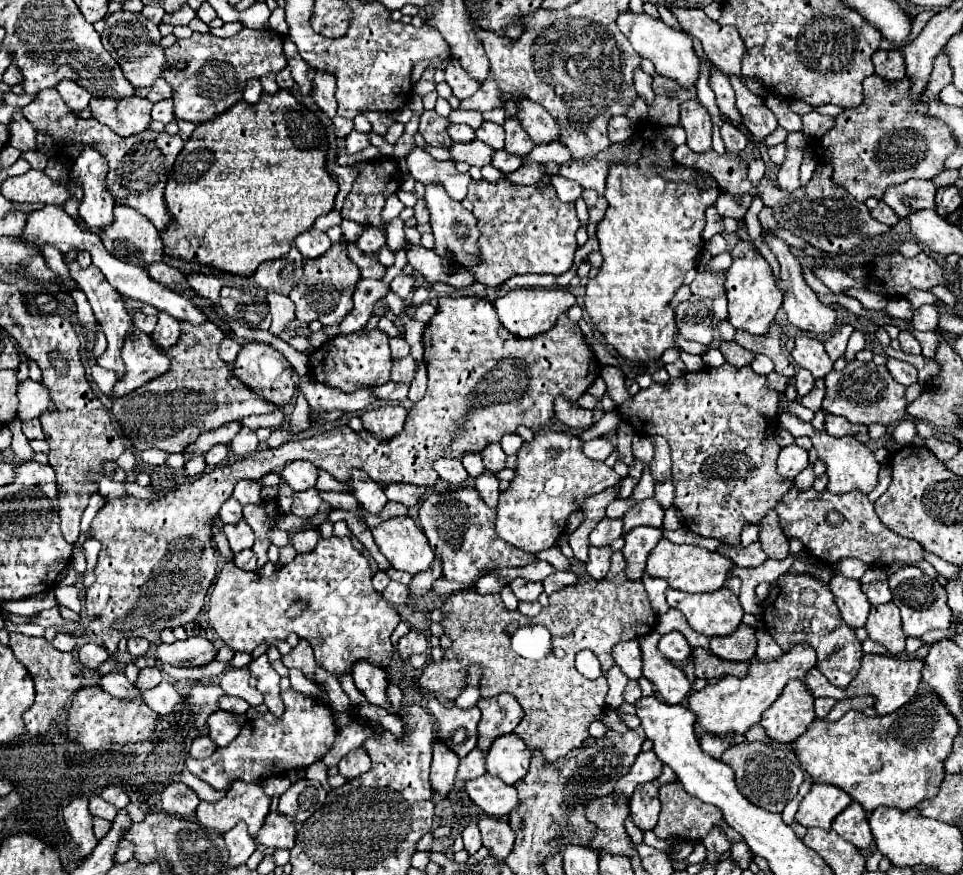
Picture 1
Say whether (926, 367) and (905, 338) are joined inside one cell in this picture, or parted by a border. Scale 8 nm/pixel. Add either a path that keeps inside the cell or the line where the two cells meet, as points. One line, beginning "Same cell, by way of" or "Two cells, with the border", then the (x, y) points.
Two cells, with the border (901, 350), (902, 352), (905, 352), (909, 355), (918, 355), (921, 353)

